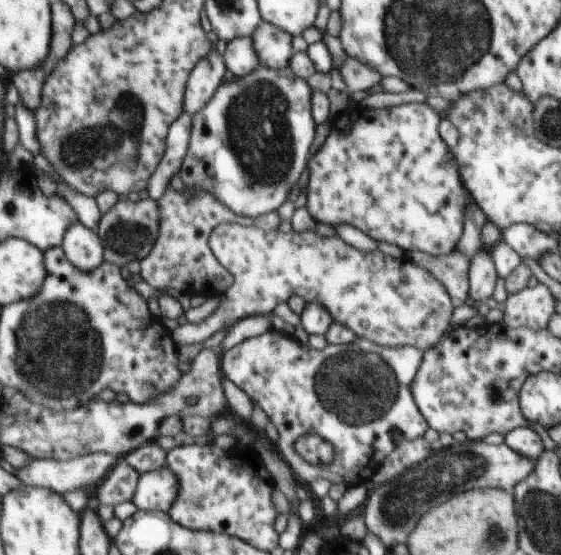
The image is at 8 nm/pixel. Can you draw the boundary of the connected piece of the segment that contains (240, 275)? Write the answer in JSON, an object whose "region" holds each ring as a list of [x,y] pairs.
{"region":[[[237,222],[219,224],[212,231],[209,247],[234,277],[233,283],[224,291],[222,301],[213,313],[198,324],[185,323],[172,331],[175,344],[202,344],[213,333],[229,329],[234,323],[249,316],[270,315],[279,303],[287,302],[291,296],[299,296],[307,304],[317,302],[330,311],[334,322],[339,322],[356,333],[384,348],[415,346],[422,352],[437,345],[452,328],[451,314],[454,305],[445,286],[435,279],[424,267],[414,264],[407,257],[393,258],[375,250],[364,252],[345,243],[339,237],[323,237],[316,231],[303,233],[292,230],[284,233],[264,230],[257,226]]]}

